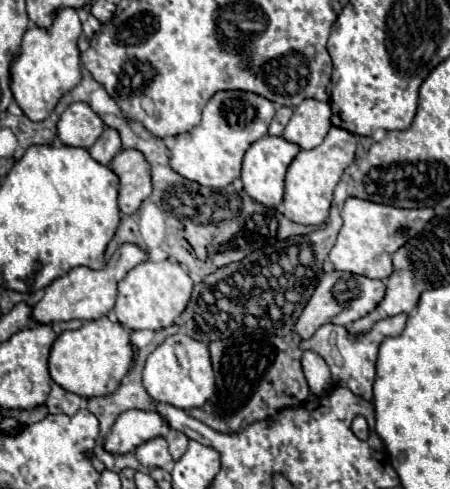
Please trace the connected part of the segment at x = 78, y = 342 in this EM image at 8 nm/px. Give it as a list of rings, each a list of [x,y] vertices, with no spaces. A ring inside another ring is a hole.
[[[106,316],[84,322],[80,330],[62,332],[50,350],[50,376],[52,380],[82,398],[102,398],[120,386],[120,380],[126,376],[132,364],[132,346],[130,334],[118,322],[110,322]]]

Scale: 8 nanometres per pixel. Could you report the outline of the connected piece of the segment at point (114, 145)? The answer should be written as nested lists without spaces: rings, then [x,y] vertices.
[[[106,128],[106,130],[102,132],[102,136],[96,140],[96,144],[94,144],[88,152],[90,152],[90,156],[92,156],[96,162],[108,166],[108,164],[112,162],[112,158],[114,158],[120,150],[122,150],[122,142],[120,142],[118,132],[112,130],[112,128]]]

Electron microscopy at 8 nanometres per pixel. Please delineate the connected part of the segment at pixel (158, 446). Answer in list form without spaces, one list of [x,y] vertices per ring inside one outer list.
[[[152,438],[148,442],[144,442],[136,452],[136,458],[140,464],[148,466],[148,468],[164,468],[166,464],[172,462],[172,456],[168,452],[168,442],[164,438]]]

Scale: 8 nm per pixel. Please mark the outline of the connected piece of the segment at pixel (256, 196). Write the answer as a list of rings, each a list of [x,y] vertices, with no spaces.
[[[262,136],[260,140],[256,140],[246,156],[244,156],[244,164],[242,164],[242,184],[244,184],[244,192],[258,204],[264,204],[268,208],[278,208],[282,204],[284,198],[284,176],[286,176],[286,168],[288,164],[296,158],[296,154],[300,152],[300,148],[296,148],[296,144],[288,144],[284,138],[276,138],[276,136]]]

